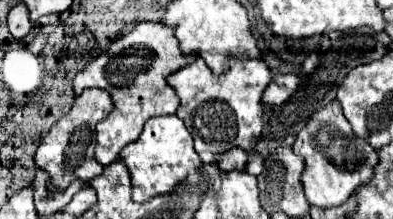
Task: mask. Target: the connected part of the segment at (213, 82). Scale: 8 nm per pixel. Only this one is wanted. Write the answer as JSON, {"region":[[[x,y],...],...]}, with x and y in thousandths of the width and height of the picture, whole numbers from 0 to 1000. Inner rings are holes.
{"region":[[[501,265],[481,301],[435,338],[430,384],[461,457],[450,530],[476,566],[476,594],[496,639],[496,685],[517,731],[603,667],[634,703],[649,694],[649,658],[690,548],[684,484],[669,466],[669,420],[690,365],[695,329],[669,274],[588,274],[578,329],[547,347],[522,274]]]}

